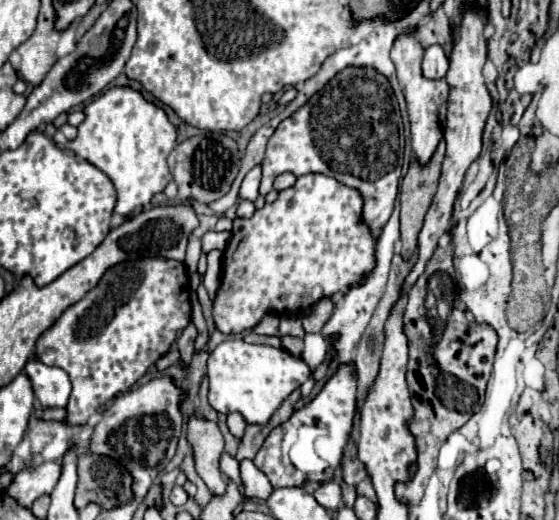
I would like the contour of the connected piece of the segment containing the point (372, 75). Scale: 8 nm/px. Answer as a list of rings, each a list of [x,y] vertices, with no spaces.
[[[348,67],[340,75],[336,75],[322,91],[318,91],[304,107],[300,107],[290,119],[278,125],[276,133],[268,141],[266,157],[262,161],[260,195],[268,195],[272,191],[272,183],[280,173],[294,173],[296,177],[306,173],[322,173],[334,177],[336,181],[360,191],[364,199],[362,221],[368,225],[370,235],[376,239],[382,227],[388,223],[394,209],[402,177],[402,155],[404,155],[404,127],[388,79],[384,79],[384,75],[372,69]]]

